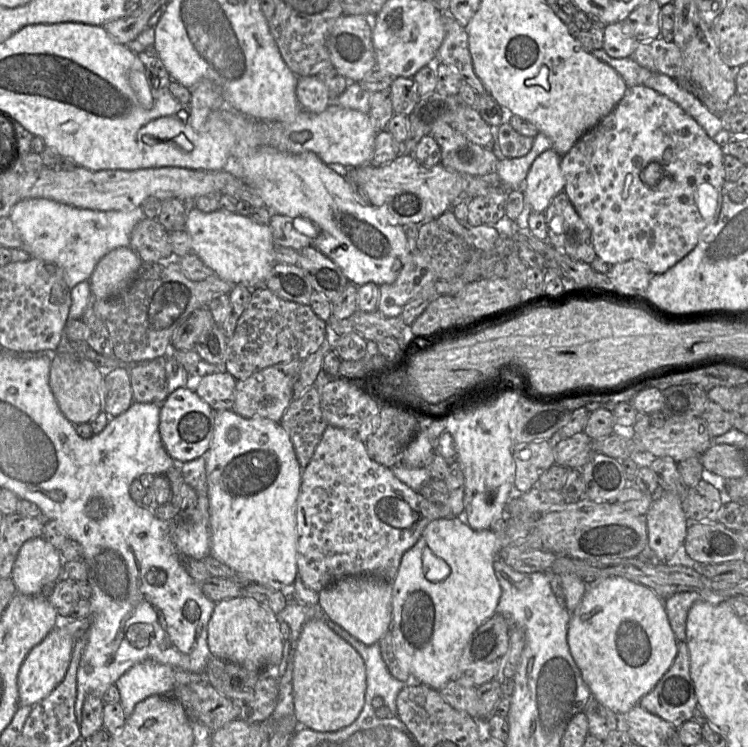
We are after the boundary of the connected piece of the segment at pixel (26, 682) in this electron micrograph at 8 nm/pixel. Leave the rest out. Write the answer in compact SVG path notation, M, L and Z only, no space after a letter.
M61 621L38 645L30 650L17 677L20 705L36 705L62 682L70 664L74 642L75 640L67 632L63 621Z

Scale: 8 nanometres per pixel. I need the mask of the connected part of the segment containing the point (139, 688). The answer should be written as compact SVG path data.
M153 660L140 662L126 671L115 683L126 719L135 706L153 695L170 696L177 685L205 680L204 673L185 671Z

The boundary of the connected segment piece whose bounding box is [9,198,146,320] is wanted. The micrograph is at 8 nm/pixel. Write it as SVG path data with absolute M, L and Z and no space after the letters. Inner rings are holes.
M47 198L21 199L9 218L23 241L23 249L32 258L58 266L69 287L71 307L68 320L79 320L92 302L90 278L98 262L109 252L131 246L134 227L146 218L141 207L122 211L98 211L77 208Z

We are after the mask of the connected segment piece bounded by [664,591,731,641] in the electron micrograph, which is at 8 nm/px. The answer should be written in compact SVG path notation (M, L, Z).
M713 591L680 592L664 601L665 610L677 641L686 641L686 621L690 608L697 601L703 600L717 604L731 596L720 595Z

